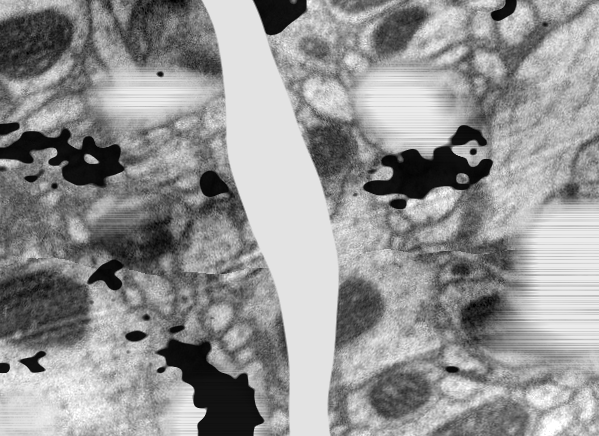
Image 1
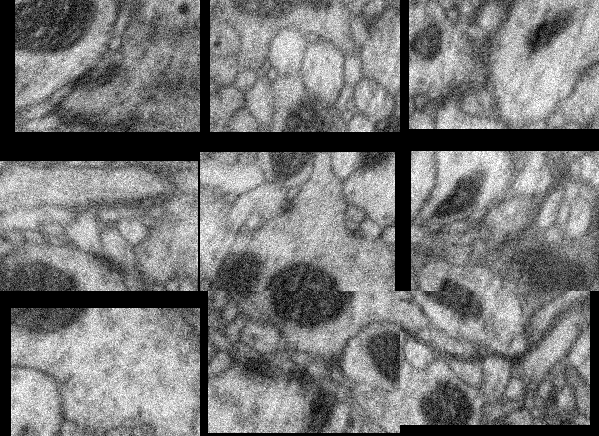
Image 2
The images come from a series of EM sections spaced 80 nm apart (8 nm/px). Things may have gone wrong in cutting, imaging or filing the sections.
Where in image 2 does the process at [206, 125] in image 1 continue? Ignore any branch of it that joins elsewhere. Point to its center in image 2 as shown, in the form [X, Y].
[286, 52]

